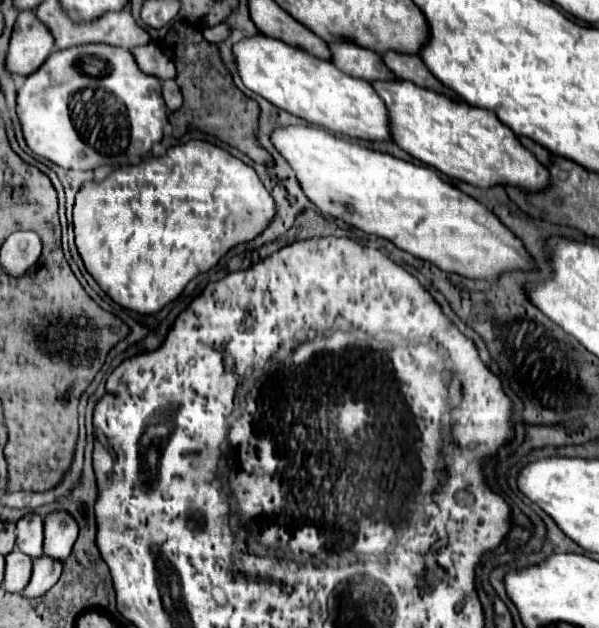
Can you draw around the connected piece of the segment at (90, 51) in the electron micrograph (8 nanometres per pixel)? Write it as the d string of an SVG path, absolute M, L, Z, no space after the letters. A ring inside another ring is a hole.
M87 43L87 45L77 45L77 47L71 47L71 49L61 49L61 51L51 53L51 57L47 57L47 61L35 73L31 73L25 79L25 83L21 85L21 89L17 91L17 115L19 115L21 127L23 127L23 137L29 145L29 149L33 153L53 161L55 165L65 167L65 169L95 169L95 167L101 167L101 165L113 165L113 167L129 165L127 159L147 155L151 151L153 143L161 141L163 125L167 123L167 108L165 101L163 101L163 95L161 95L161 79L143 73L139 69L131 49L115 47L115 45L107 45L107 43Z

